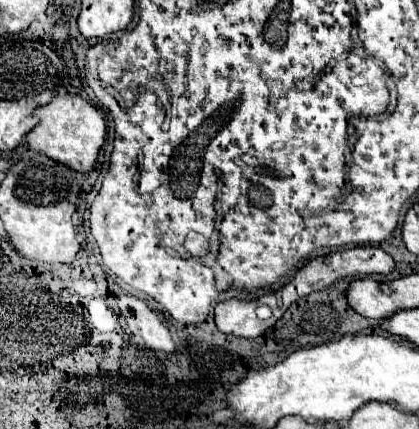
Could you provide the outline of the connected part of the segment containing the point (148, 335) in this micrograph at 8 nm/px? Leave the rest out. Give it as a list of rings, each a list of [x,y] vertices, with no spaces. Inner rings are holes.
[[[119,296],[117,298],[119,312],[127,318],[129,330],[143,340],[143,344],[151,350],[161,350],[165,354],[175,352],[175,344],[171,340],[169,330],[161,324],[157,314],[147,306],[145,300],[135,296]]]

